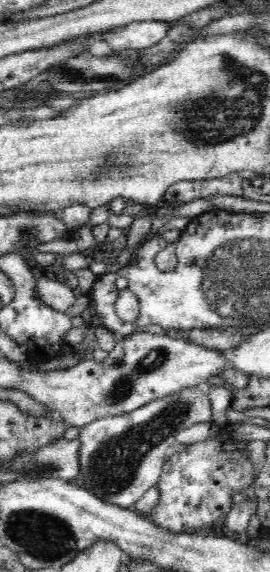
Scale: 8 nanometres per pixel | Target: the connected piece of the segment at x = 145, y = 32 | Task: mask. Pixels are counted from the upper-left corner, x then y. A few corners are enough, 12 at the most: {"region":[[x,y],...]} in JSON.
{"region":[[168,21],[132,22],[102,40],[111,50],[144,50],[171,30]]}

